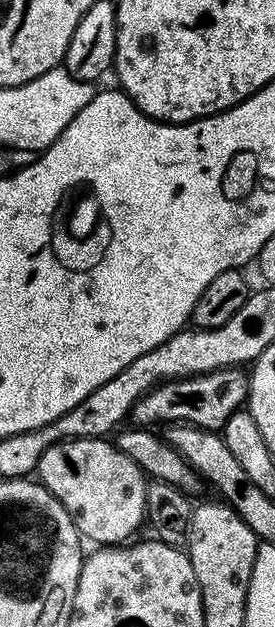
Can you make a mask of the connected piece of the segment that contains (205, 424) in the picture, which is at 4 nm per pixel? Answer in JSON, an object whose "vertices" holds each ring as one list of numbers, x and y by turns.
{"vertices":[[230,368,228,370,213,370,209,374,197,374,194,378,178,378,172,382,162,382,161,385,148,390,139,400,141,406,136,403,133,409,137,411,137,418,141,418,137,424,141,428,153,428,156,427,156,422,161,422,160,424,181,423,187,426,198,426,204,430,220,431,221,427,227,424,230,416,246,405,248,397,248,373,241,368]]}

